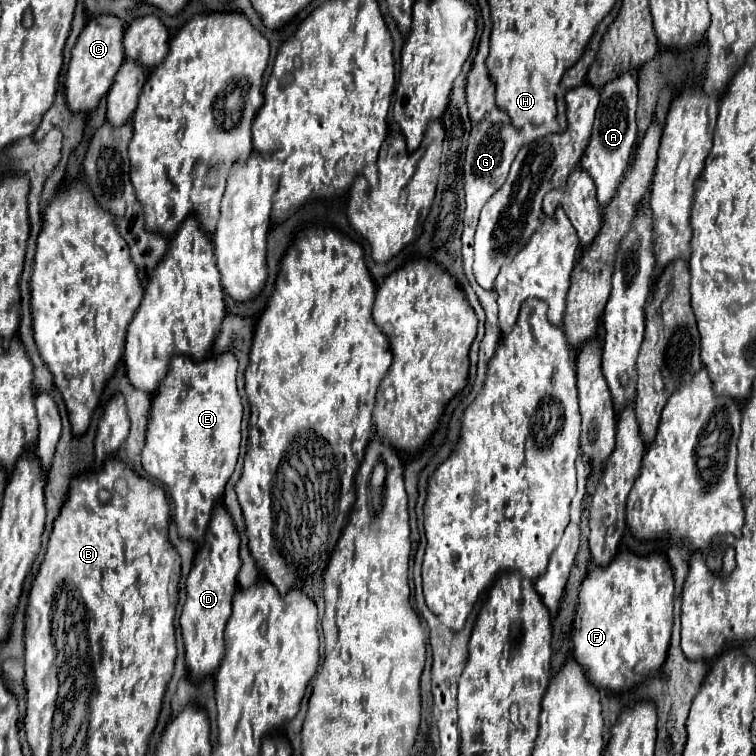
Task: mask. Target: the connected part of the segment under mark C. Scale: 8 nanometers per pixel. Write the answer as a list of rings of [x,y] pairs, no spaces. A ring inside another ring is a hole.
[[[99,15],[89,19],[85,29],[81,31],[73,51],[71,63],[65,75],[65,99],[67,107],[73,113],[89,113],[97,109],[99,101],[111,89],[115,81],[115,73],[123,65],[123,23],[119,17],[113,15]]]

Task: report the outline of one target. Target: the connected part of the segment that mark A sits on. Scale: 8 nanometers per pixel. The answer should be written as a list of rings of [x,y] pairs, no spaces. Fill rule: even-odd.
[[[625,73],[619,79],[609,81],[601,89],[601,103],[593,125],[593,137],[589,141],[589,149],[585,149],[585,157],[581,159],[583,171],[587,171],[597,185],[597,201],[601,209],[605,209],[609,201],[615,197],[617,187],[623,181],[623,173],[629,167],[637,141],[635,111],[637,111],[637,81],[633,75]]]

